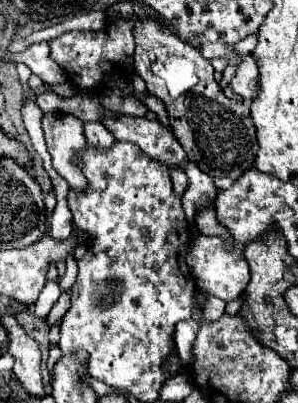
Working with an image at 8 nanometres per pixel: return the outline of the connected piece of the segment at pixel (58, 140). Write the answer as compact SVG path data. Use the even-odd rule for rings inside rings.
M46 113L42 117L42 129L54 169L70 183L72 189L82 191L86 187L86 177L76 165L72 165L76 153L86 145L82 123L74 115Z

